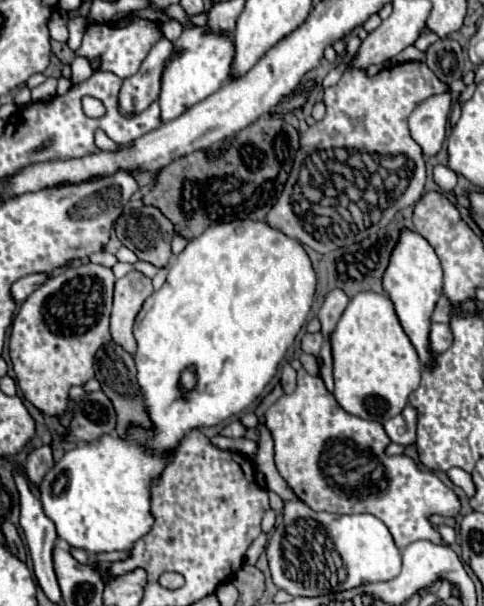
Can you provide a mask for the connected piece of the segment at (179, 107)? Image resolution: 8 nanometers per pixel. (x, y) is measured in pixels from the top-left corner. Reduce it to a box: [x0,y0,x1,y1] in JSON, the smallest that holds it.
[159,26,233,122]

